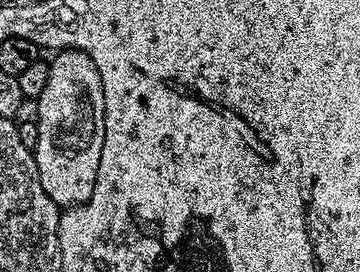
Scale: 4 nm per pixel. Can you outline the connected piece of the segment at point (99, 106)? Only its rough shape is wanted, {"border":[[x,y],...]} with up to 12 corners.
{"border":[[84,51],[53,54],[32,141],[60,207],[96,187],[104,87]]}

